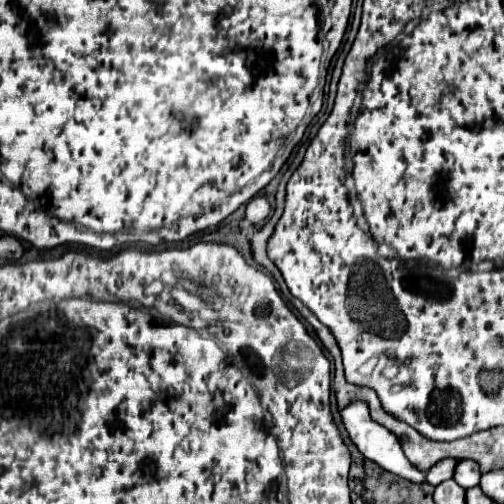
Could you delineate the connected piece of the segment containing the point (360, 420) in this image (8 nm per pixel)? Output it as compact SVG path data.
M351 402L347 408L341 410L341 416L343 416L345 428L347 428L347 432L349 432L349 438L353 440L353 444L359 448L359 452L361 452L365 458L373 460L375 464L379 464L383 470L387 470L387 472L391 472L391 474L397 474L397 476L401 476L401 478L407 478L407 480L419 482L419 484L425 482L425 472L417 470L417 468L405 458L397 436L391 434L387 428L383 428L383 426L379 426L377 422L371 420L367 402Z

